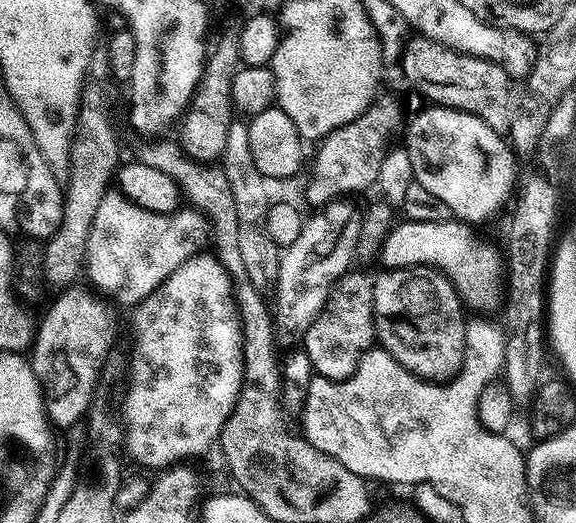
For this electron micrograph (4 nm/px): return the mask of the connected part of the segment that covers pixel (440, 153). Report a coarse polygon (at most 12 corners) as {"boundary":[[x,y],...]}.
{"boundary":[[436,104],[405,125],[414,184],[464,223],[517,185],[504,134]]}

